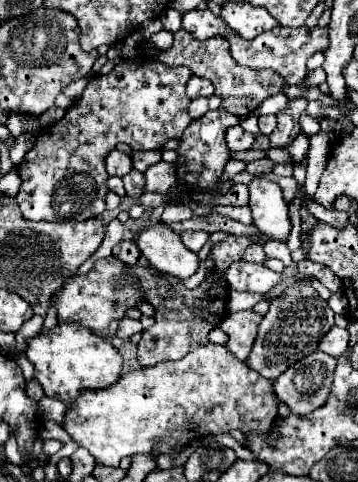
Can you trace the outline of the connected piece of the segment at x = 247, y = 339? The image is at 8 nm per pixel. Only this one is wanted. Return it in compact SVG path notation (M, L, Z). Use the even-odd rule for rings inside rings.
M248 309L248 311L238 311L234 315L224 317L218 325L228 335L228 341L224 343L224 347L242 363L246 363L252 353L252 345L256 339L256 327L260 319L262 315Z

